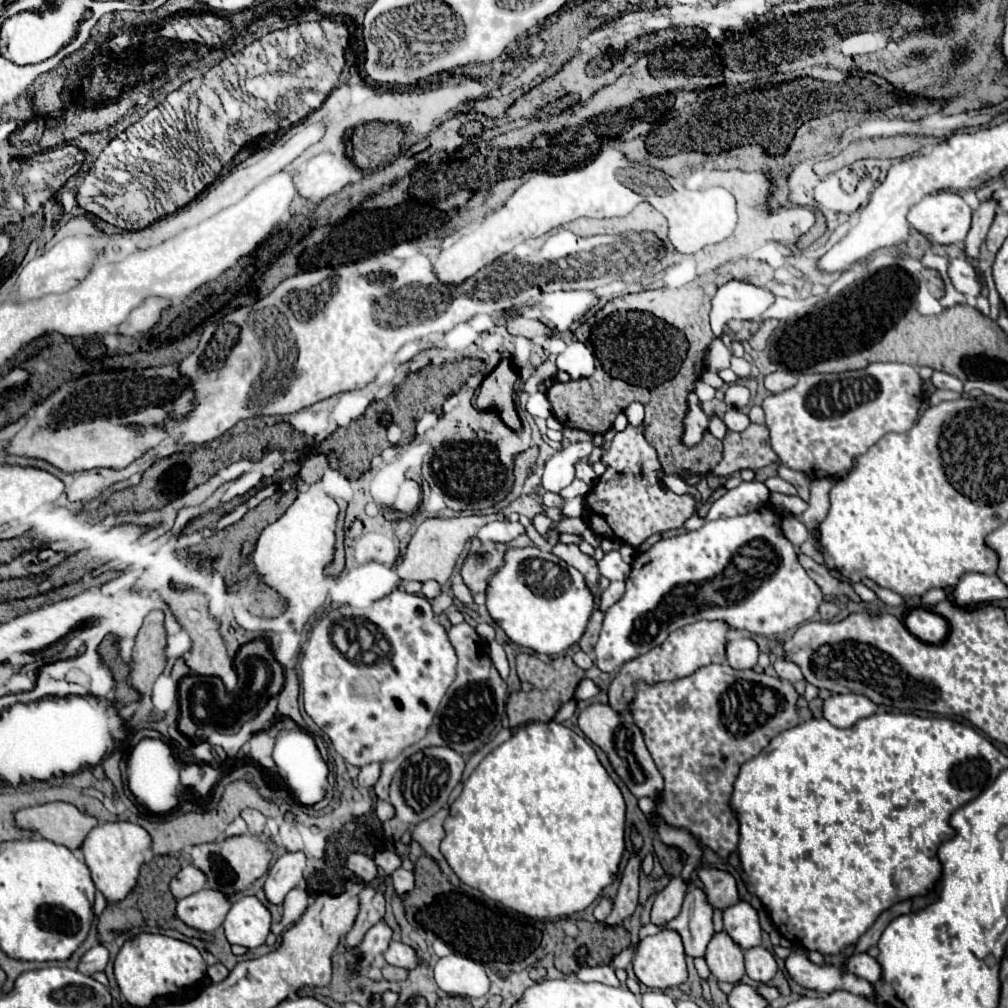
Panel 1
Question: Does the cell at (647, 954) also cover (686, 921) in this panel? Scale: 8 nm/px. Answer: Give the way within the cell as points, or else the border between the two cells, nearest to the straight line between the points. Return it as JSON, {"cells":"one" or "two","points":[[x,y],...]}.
{"cells":"two","points":[[639,941],[642,941],[644,937],[655,935],[660,929],[673,929],[682,936],[687,957]]}

